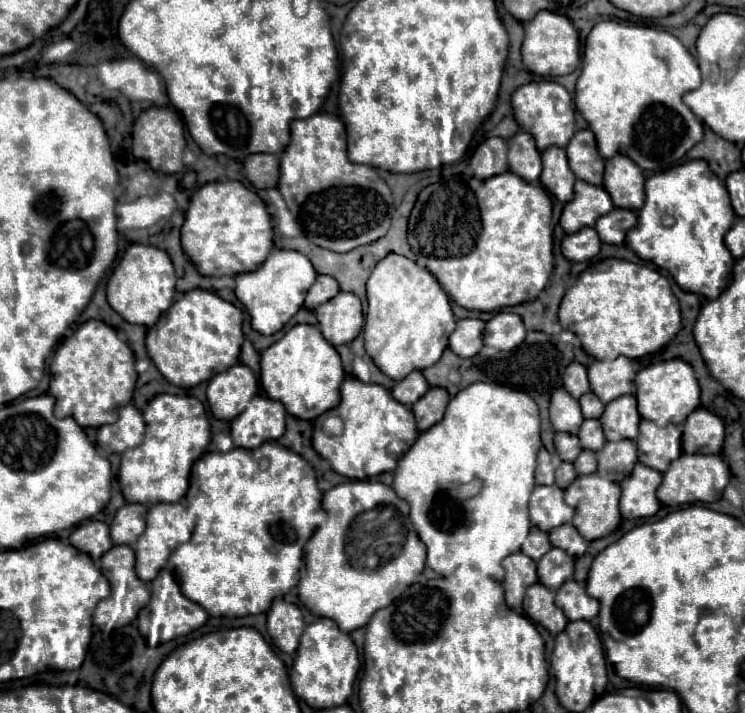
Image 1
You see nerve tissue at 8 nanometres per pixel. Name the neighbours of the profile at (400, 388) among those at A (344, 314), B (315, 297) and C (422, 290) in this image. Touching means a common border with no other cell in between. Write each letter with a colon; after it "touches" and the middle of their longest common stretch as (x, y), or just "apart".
A: apart
B: apart
C: touches (408, 374)

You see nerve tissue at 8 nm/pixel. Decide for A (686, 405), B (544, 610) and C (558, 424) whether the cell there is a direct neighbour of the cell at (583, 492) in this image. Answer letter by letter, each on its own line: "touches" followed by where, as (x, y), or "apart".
A: apart
B: apart
C: apart

